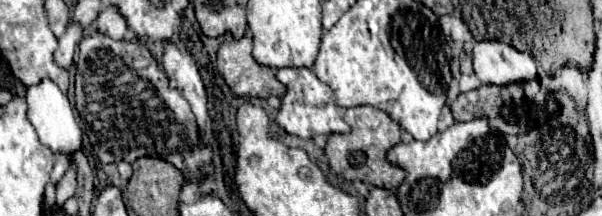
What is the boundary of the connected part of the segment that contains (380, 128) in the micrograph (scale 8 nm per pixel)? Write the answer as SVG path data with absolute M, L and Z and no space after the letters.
M370 105L346 109L344 121L352 127L352 131L348 135L330 135L324 147L330 169L346 181L362 181L366 185L384 189L392 189L392 173L394 173L394 189L396 189L404 181L406 173L396 165L392 167L386 161L386 153L388 149L400 143L400 125L392 121L384 111Z

